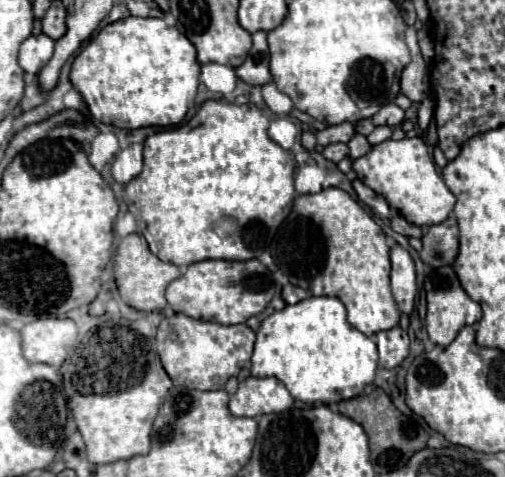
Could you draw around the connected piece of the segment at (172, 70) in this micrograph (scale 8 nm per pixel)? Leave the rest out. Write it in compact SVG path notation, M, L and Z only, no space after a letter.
M123 18L105 26L73 60L71 84L83 96L93 118L117 128L145 128L145 126L175 126L179 124L189 102L197 94L201 66L197 62L195 46L173 26L161 18Z

